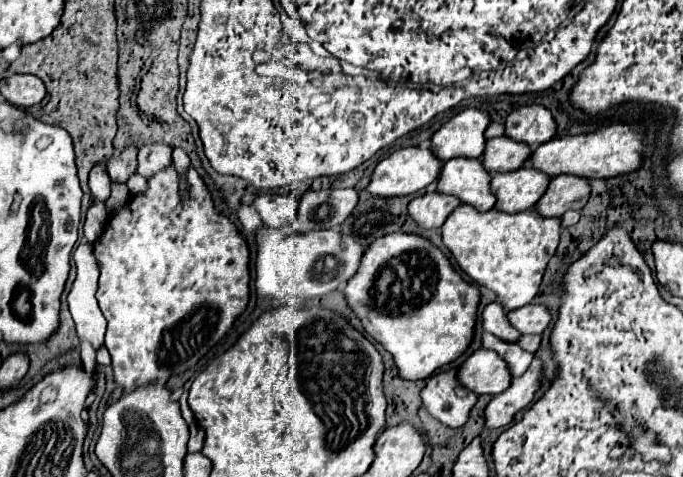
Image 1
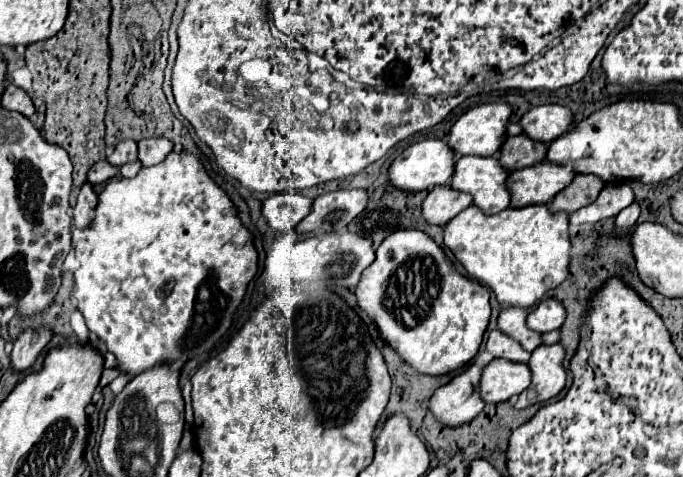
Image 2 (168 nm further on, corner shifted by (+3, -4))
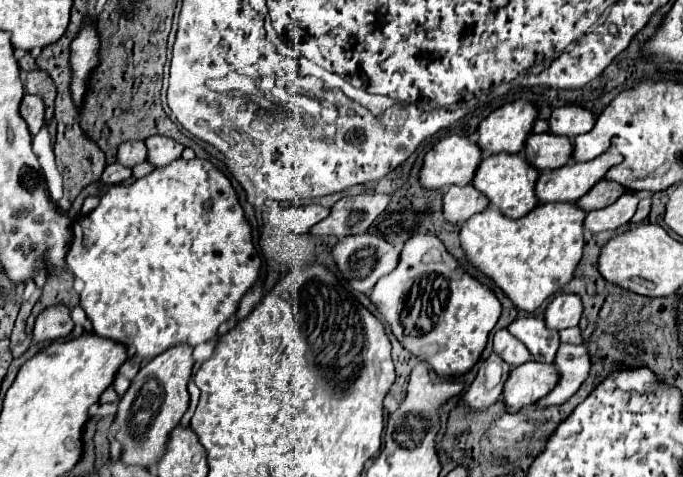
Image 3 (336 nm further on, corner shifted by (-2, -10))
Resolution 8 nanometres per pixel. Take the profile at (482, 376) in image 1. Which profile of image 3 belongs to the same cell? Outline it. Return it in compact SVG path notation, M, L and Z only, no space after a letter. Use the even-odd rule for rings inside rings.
M527 361L515 367L505 383L505 403L509 413L517 413L521 407L533 405L543 399L559 383L555 365Z

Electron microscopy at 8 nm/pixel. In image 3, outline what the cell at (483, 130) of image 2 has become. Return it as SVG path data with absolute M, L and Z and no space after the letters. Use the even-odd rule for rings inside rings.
M513 101L507 103L503 107L499 107L497 111L493 111L487 119L481 121L479 125L479 147L483 149L483 157L495 155L495 153L519 153L525 149L525 139L529 137L531 129L533 129L533 121L537 119L537 107L531 101Z

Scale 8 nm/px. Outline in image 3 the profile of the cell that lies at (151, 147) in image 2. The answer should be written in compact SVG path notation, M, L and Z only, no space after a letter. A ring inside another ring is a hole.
M153 135L149 139L145 139L145 145L149 149L149 155L147 155L147 161L153 163L155 167L163 167L163 165L169 165L171 161L179 159L181 153L183 153L183 145L169 139L169 137L161 137L161 135Z

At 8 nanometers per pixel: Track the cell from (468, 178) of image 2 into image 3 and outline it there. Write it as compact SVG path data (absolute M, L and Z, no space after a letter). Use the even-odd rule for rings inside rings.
M523 153L493 155L481 161L473 179L473 187L477 187L483 195L487 195L491 205L497 207L503 215L511 219L521 219L525 213L537 207L537 195L535 195L537 179L539 179L539 171L523 157Z

